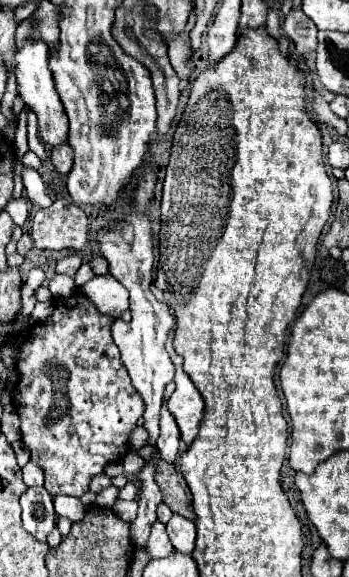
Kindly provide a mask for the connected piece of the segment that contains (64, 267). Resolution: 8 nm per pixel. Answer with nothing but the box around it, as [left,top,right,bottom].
[57,254,81,276]

